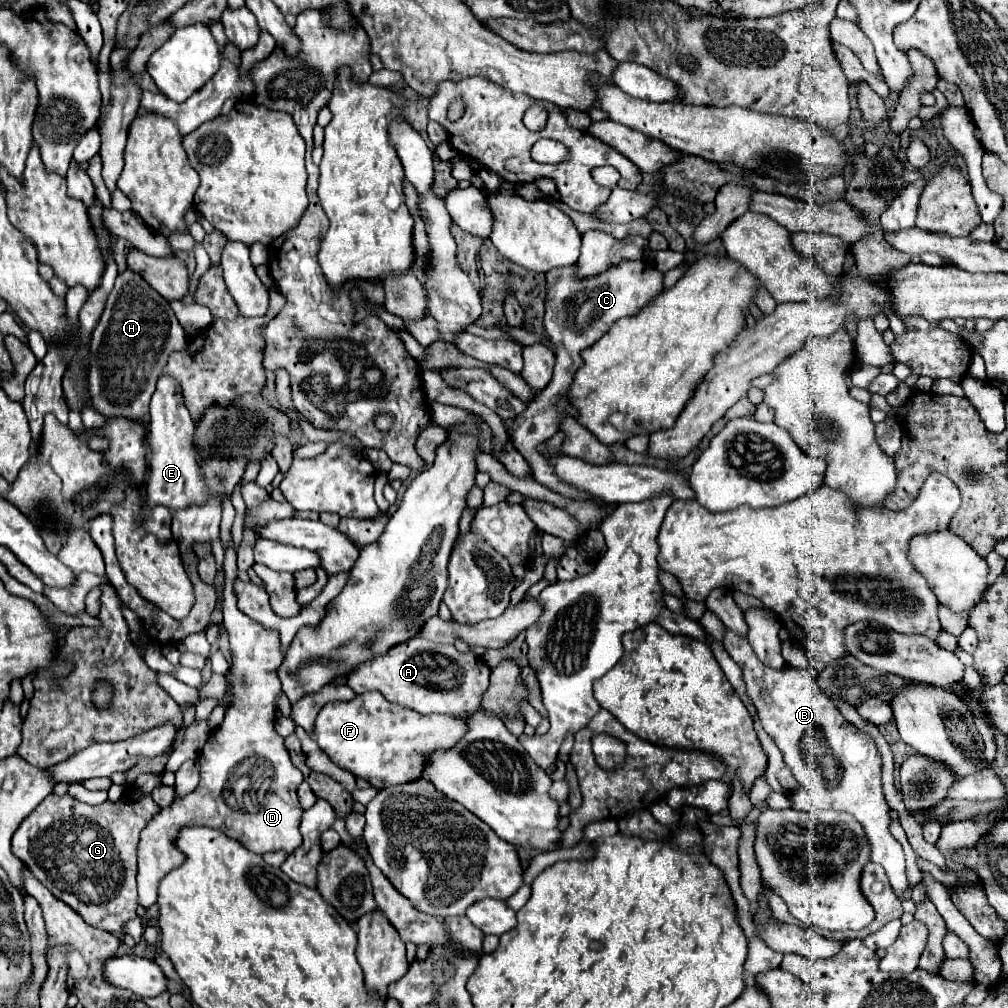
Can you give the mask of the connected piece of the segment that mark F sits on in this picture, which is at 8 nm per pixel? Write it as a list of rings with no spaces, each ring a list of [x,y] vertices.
[[[365,692],[365,694],[357,694],[353,700],[347,702],[343,700],[327,702],[317,716],[313,738],[335,764],[353,772],[355,776],[369,780],[375,788],[383,788],[385,784],[401,784],[401,782],[417,780],[421,774],[421,764],[425,764],[425,756],[433,752],[433,748],[451,748],[465,734],[465,718],[467,716],[459,716],[459,718],[421,716],[413,710],[391,704],[381,692]]]

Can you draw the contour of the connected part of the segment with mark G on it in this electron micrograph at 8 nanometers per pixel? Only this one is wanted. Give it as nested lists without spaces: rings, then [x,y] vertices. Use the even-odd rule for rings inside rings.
[[[125,788],[119,802],[103,802],[101,806],[89,806],[77,798],[63,794],[49,794],[17,828],[13,834],[13,854],[27,864],[37,880],[41,880],[59,900],[65,900],[77,914],[81,914],[87,924],[107,930],[115,936],[123,934],[129,920],[137,918],[137,846],[141,840],[141,830],[149,820],[161,810],[161,806],[151,798],[141,794],[137,788]]]

